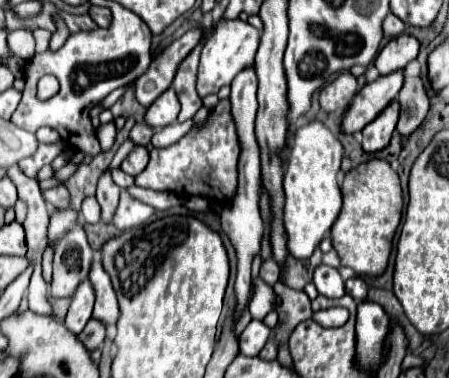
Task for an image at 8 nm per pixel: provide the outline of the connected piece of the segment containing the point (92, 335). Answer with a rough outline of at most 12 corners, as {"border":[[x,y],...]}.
{"border":[[92,321],[78,335],[86,351],[94,351],[104,341],[106,327]]}

